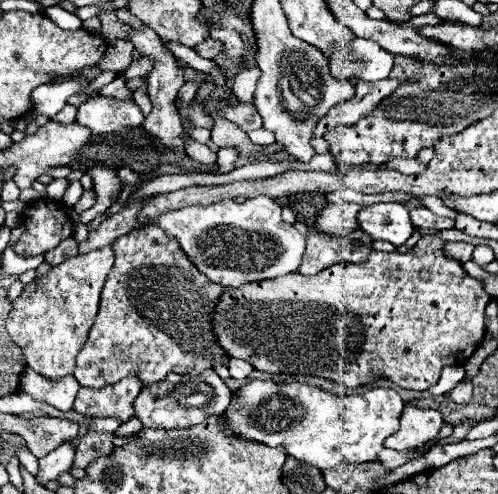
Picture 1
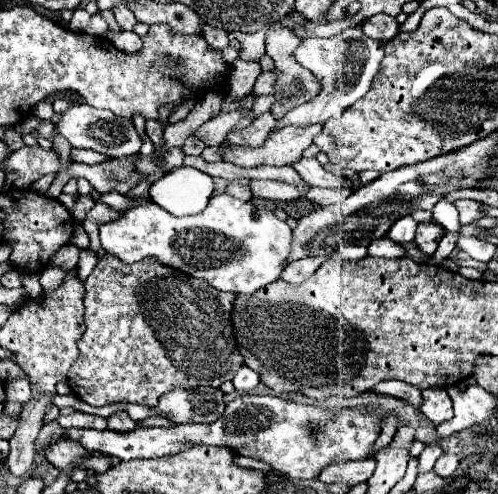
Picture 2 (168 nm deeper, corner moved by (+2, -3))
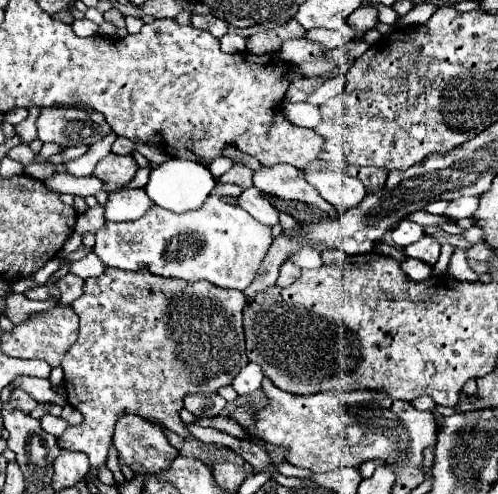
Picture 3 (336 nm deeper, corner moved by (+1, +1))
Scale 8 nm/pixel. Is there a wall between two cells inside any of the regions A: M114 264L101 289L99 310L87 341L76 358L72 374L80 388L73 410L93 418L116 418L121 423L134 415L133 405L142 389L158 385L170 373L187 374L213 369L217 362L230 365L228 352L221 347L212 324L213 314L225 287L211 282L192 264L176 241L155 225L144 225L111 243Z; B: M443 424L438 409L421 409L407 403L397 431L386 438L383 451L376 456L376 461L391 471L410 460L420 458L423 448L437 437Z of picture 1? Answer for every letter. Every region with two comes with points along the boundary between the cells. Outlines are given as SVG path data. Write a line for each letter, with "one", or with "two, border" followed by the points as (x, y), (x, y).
A: two, border (80, 387), (102, 388), (105, 385), (114, 384), (124, 377), (133, 376), (142, 388)
B: two, border (384, 447), (404, 454), (413, 452), (419, 446), (422, 448)

